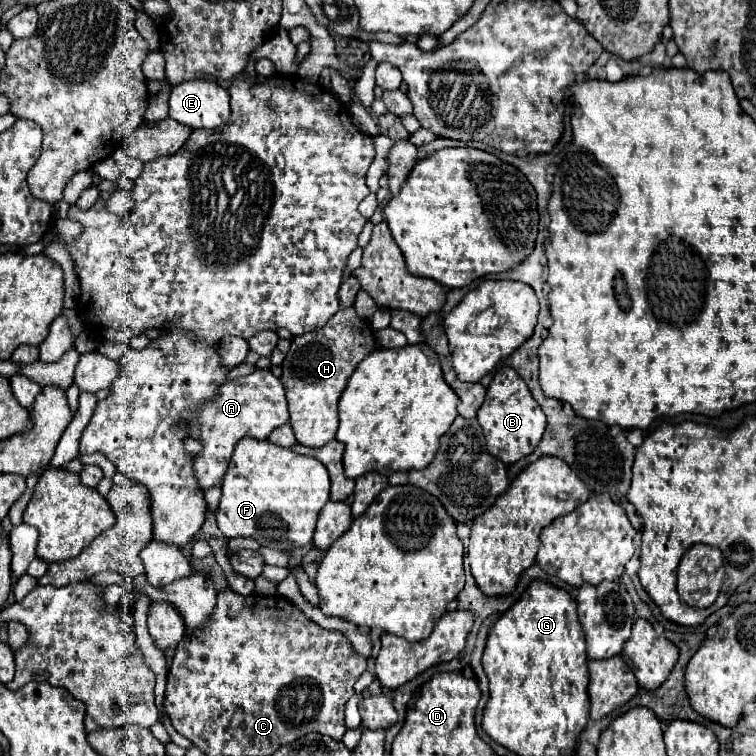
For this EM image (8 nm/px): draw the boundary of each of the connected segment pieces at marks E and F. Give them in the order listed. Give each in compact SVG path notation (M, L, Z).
M188 80L170 92L170 118L196 128L218 128L230 118L230 94L214 82Z
M244 438L238 442L222 482L218 528L224 538L258 538L266 548L288 552L312 544L316 518L330 496L328 470L312 456L300 456L270 440Z

